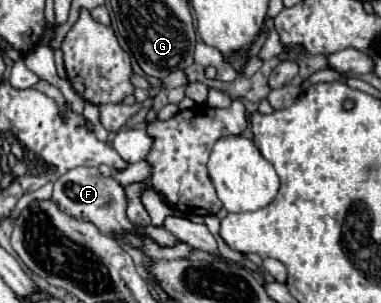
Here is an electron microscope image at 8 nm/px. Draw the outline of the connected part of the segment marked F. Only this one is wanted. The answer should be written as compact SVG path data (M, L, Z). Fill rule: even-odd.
M75 167L75 169L69 169L67 173L63 173L55 181L51 201L67 215L71 215L75 219L91 221L105 235L113 235L113 233L119 235L123 229L133 227L125 215L127 199L125 199L123 187L117 181L113 181L111 177L101 175L101 171L97 167Z

